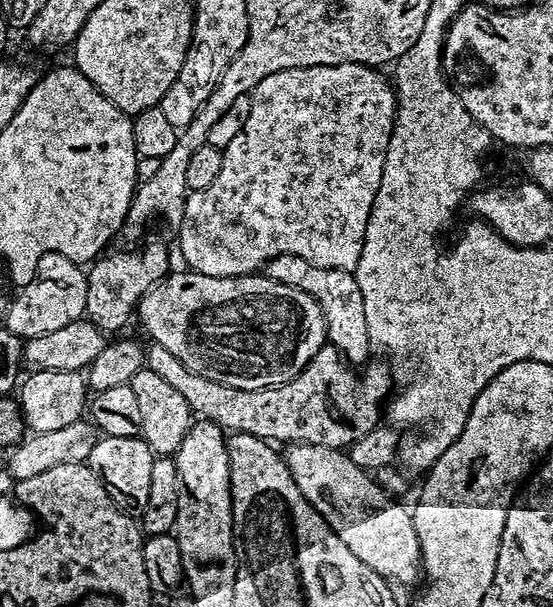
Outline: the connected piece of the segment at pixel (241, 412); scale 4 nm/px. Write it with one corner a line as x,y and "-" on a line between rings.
157,342
147,347
146,366
157,376
162,376
166,384
170,384
186,399
193,415
214,423
225,432
253,434
276,444
305,442
351,448
358,440
362,440
362,436
366,436
366,432
381,425
380,405
384,397
386,402
388,389
392,386
392,378
386,367
369,365
363,371
365,374
359,378
356,375
359,373
340,357
331,344
324,345
314,360
306,364
304,371
294,376
294,380
281,386
257,390
230,388
226,384
206,380
206,376
190,372
186,364
178,360
178,356
173,356

